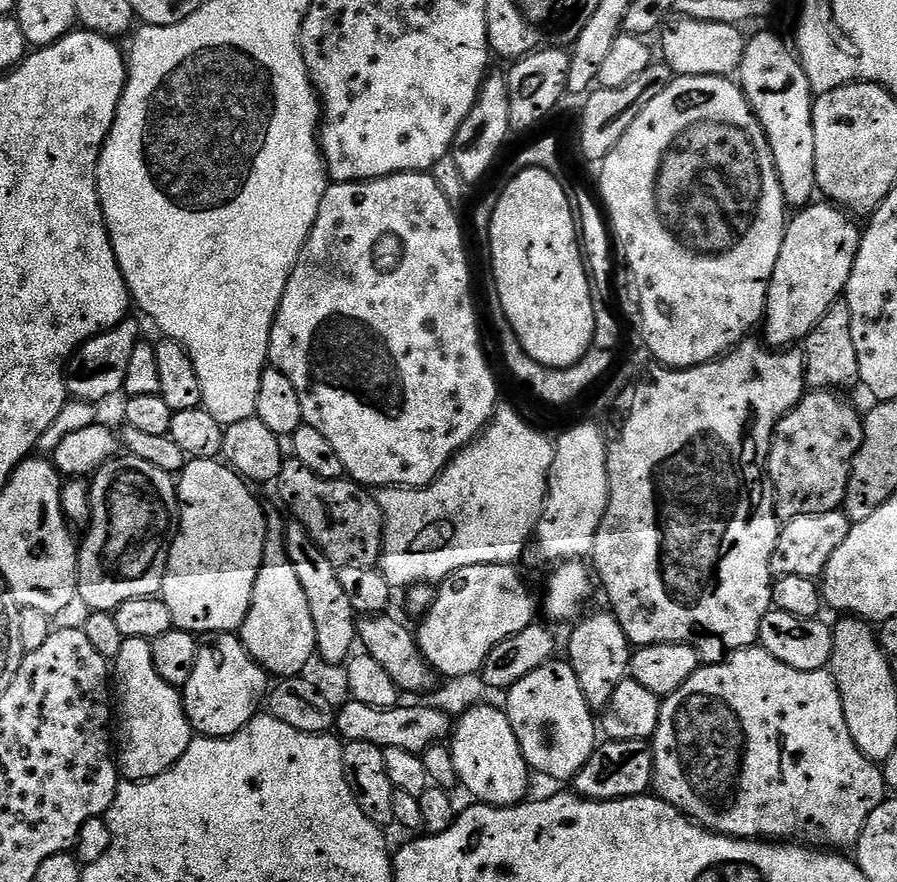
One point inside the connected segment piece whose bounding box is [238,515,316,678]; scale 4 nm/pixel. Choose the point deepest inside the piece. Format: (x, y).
(278, 632)

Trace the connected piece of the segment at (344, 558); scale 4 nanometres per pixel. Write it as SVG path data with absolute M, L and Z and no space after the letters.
M291 458L285 459L278 487L282 495L296 496L295 519L337 569L351 564L372 566L379 561L380 547L384 544L384 516L371 491L348 478L318 478L302 462Z

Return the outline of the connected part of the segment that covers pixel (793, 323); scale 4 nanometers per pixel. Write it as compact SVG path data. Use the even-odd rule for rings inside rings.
M831 202L809 203L787 221L782 250L768 283L768 305L764 307L763 343L773 350L784 350L803 342L820 319L844 295L854 258L860 249L861 229L843 208Z

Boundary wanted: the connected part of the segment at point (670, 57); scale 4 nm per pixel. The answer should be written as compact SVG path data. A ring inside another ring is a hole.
M676 18L663 32L664 37L660 40L660 48L664 51L662 60L670 65L676 76L731 77L739 69L746 43L746 36L743 36L740 28L722 26L718 22L694 22Z

